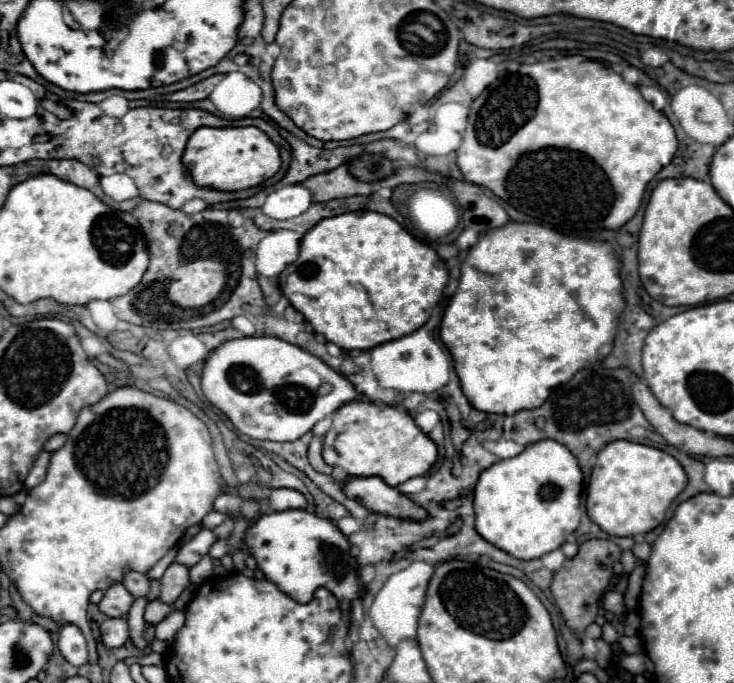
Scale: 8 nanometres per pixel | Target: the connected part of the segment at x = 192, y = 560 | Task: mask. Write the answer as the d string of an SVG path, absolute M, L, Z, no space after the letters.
M202 529L198 535L194 535L190 541L186 541L186 543L178 549L176 563L186 565L186 567L196 565L196 563L208 553L208 549L212 547L214 541L216 541L214 533L212 533L210 529Z

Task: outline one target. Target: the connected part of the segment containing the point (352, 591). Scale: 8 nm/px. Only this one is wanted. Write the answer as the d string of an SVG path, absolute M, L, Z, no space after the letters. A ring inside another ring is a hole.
M302 509L268 513L258 517L254 527L246 531L246 545L266 579L274 581L280 591L298 603L308 603L314 591L324 587L336 595L340 609L346 613L350 611L352 601L362 595L364 585L360 581L352 547L346 535L342 535L340 529L328 519Z

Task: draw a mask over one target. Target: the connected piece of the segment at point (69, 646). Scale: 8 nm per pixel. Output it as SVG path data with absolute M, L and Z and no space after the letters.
M64 625L64 627L60 627L58 649L76 667L88 663L86 639L84 639L84 635L80 633L80 629L76 625Z

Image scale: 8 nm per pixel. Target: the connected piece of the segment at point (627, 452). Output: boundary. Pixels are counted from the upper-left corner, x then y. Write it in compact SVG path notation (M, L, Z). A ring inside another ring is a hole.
M612 441L600 451L590 475L586 499L588 517L614 537L648 533L664 521L668 507L684 487L686 473L672 455L632 441Z

